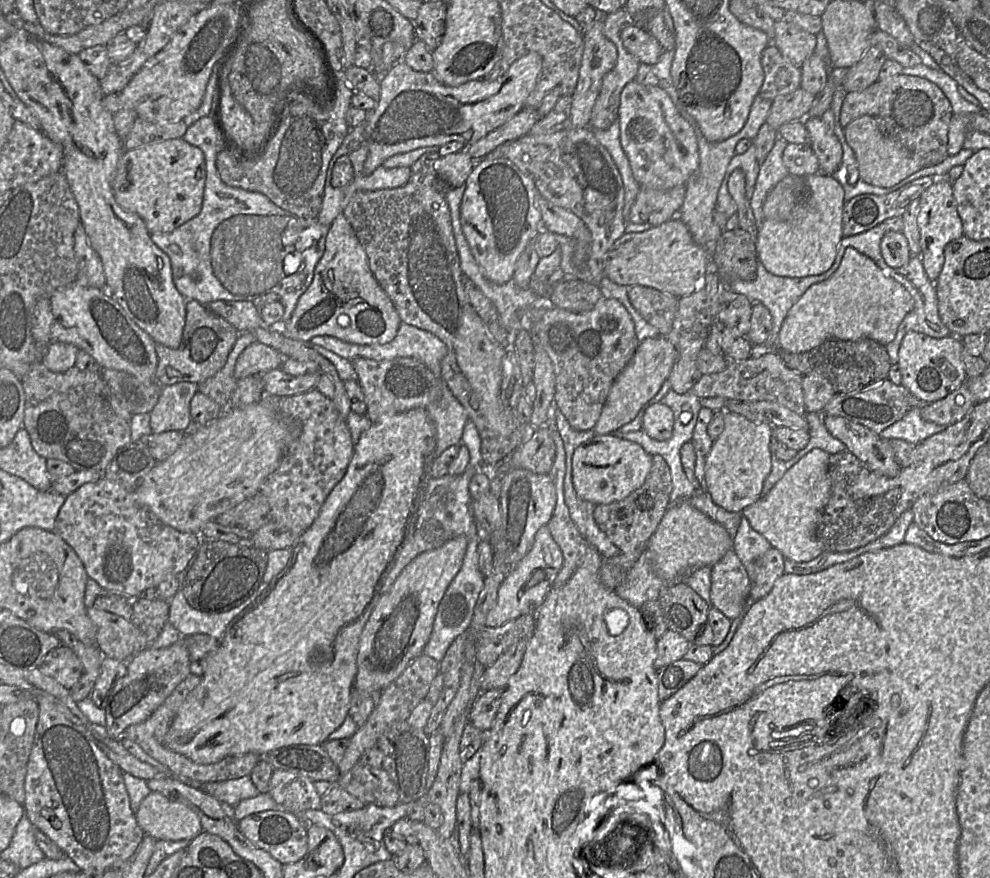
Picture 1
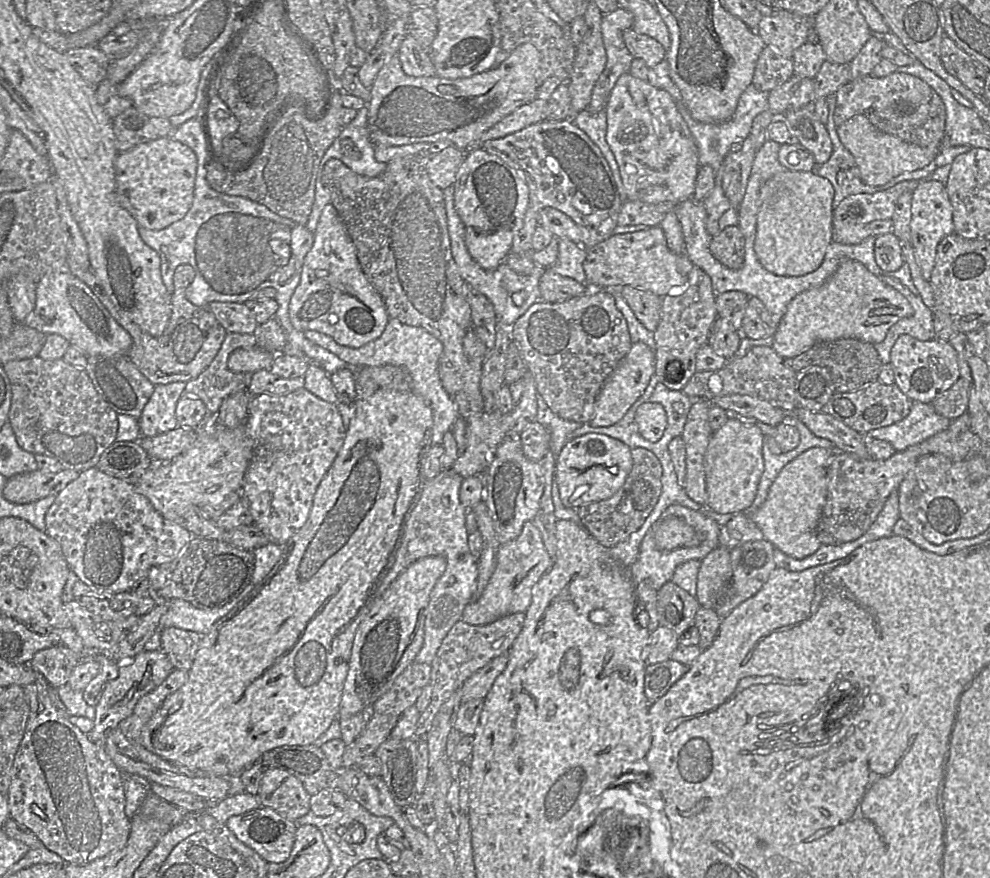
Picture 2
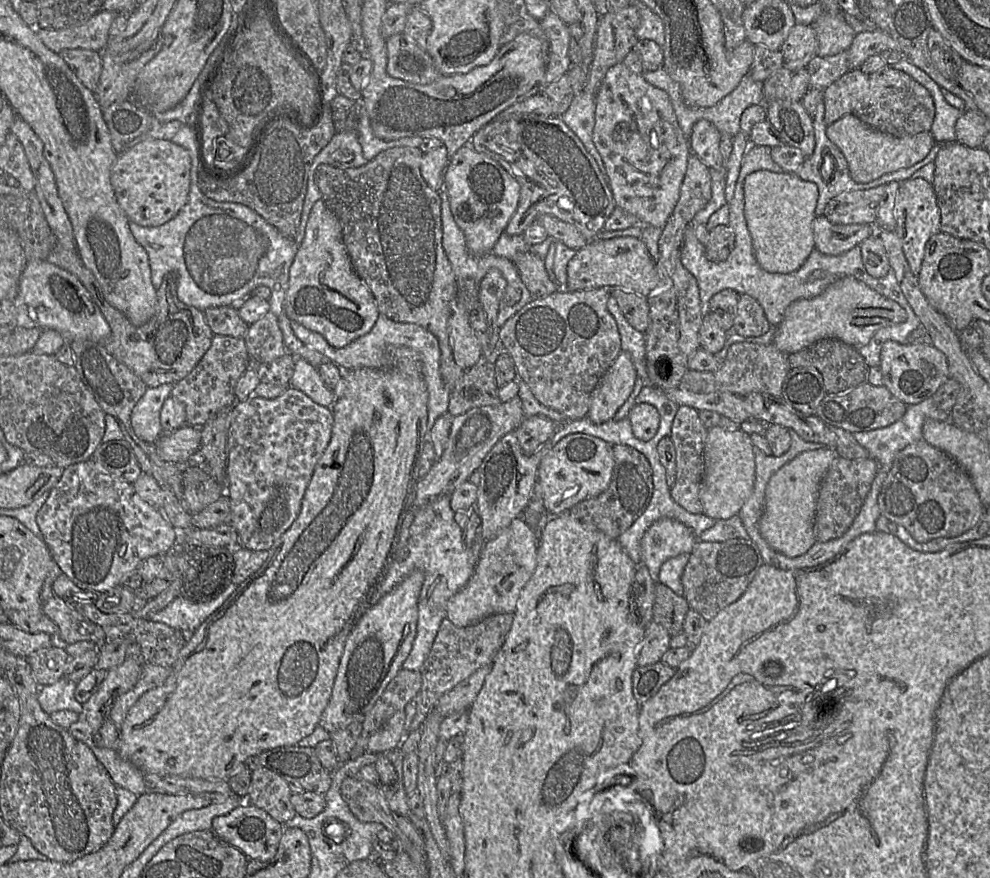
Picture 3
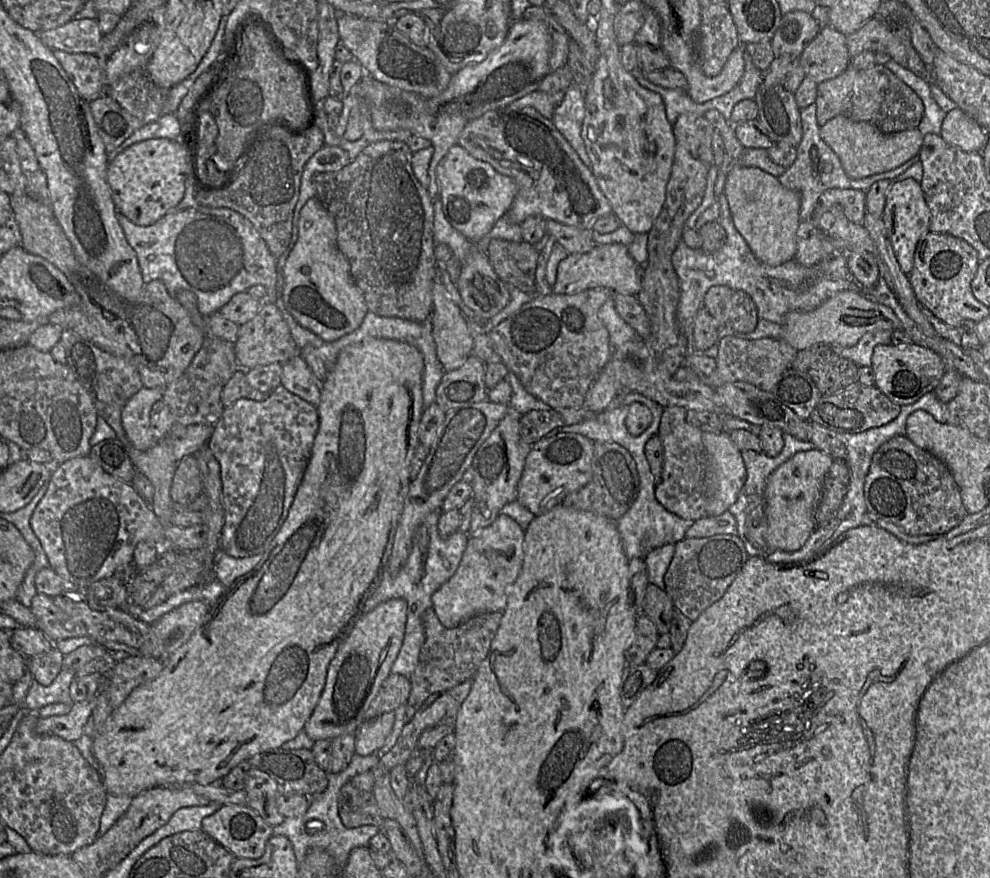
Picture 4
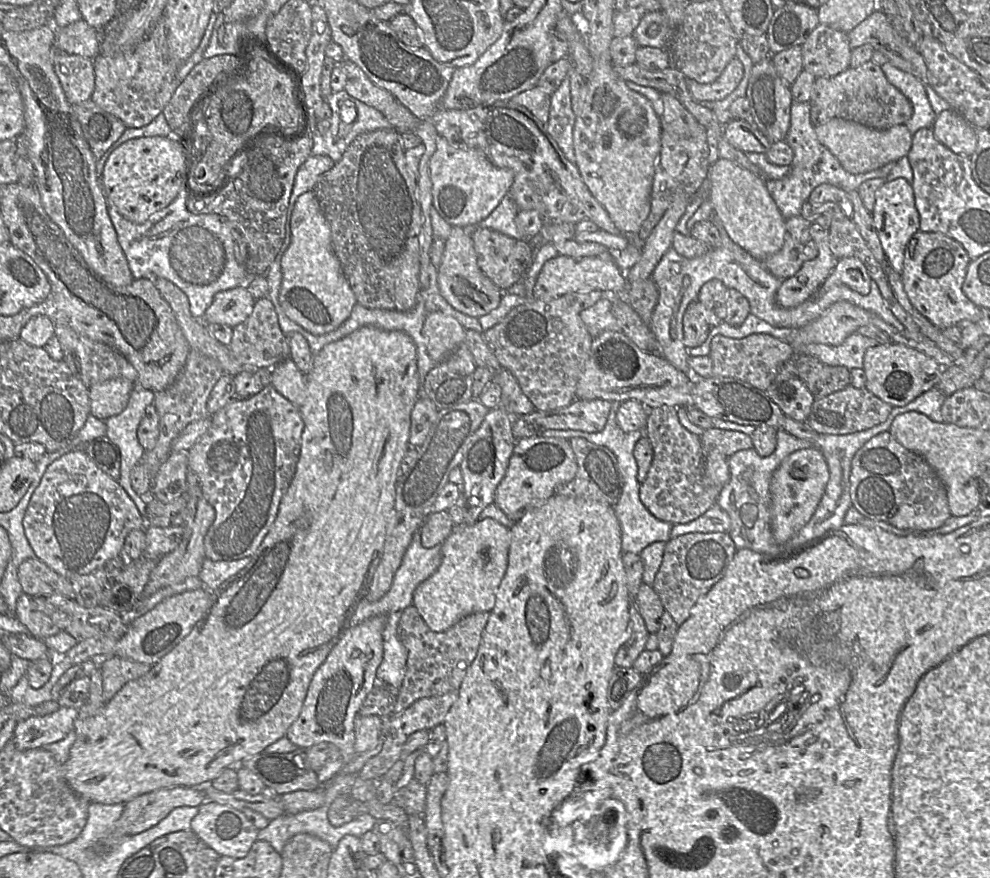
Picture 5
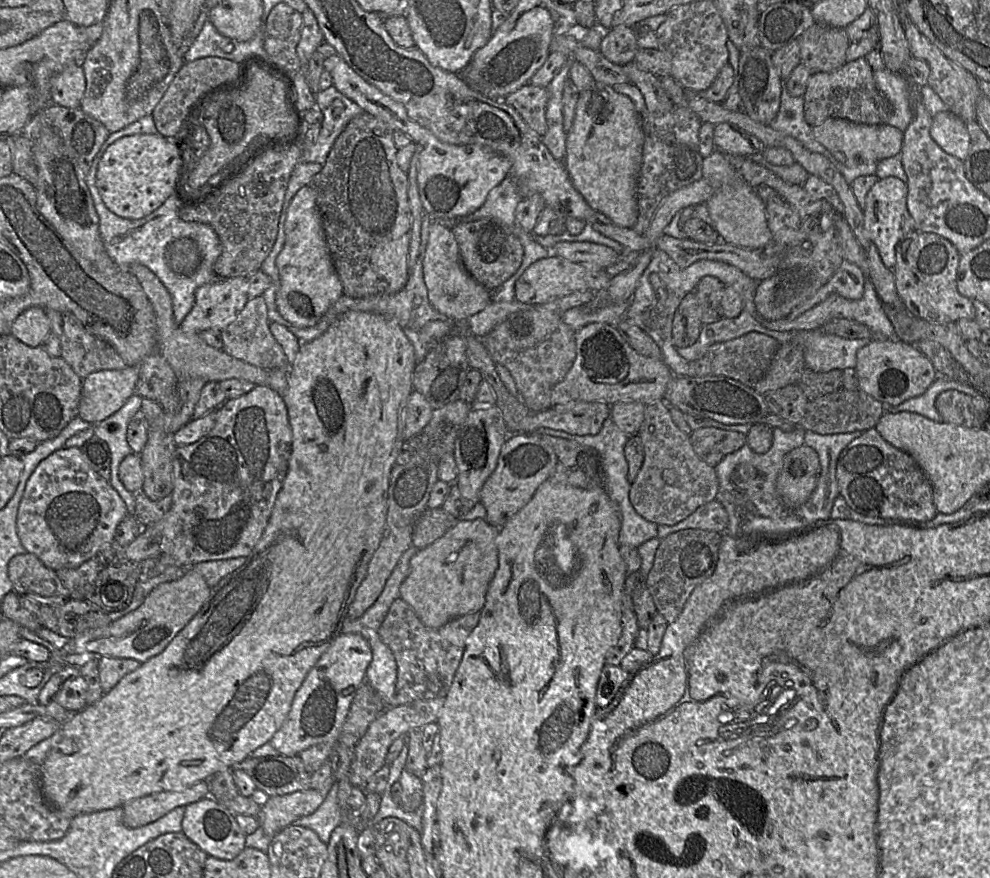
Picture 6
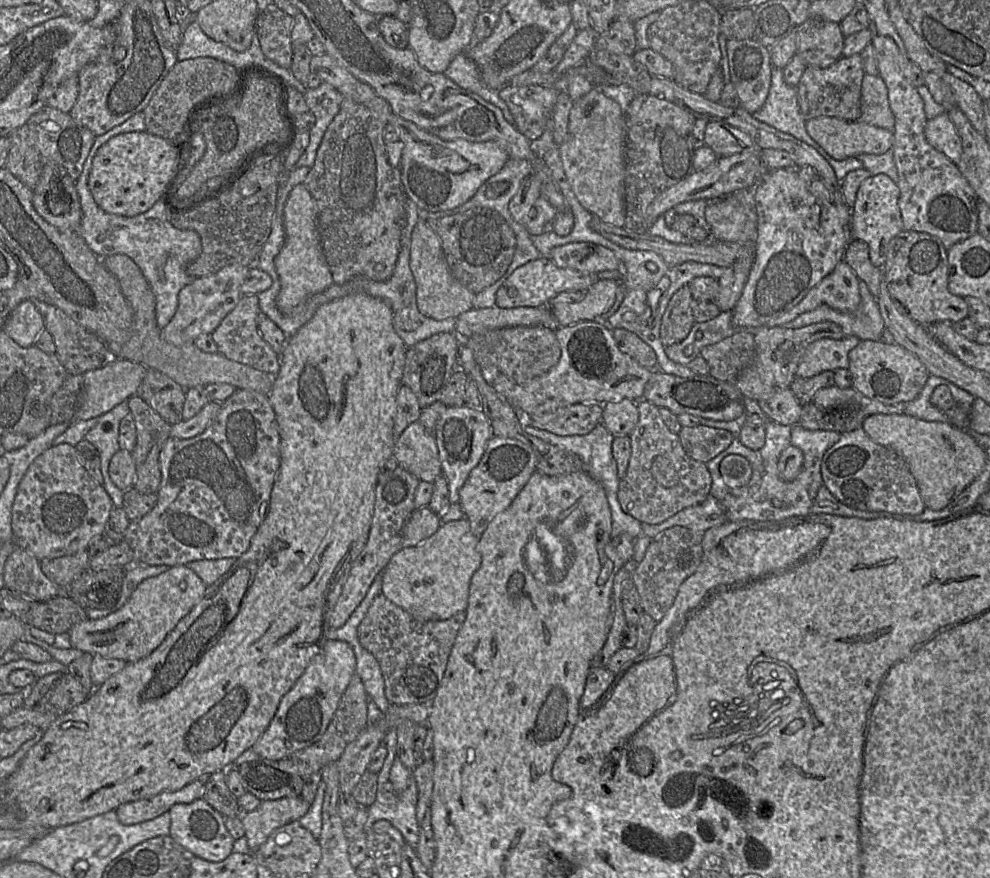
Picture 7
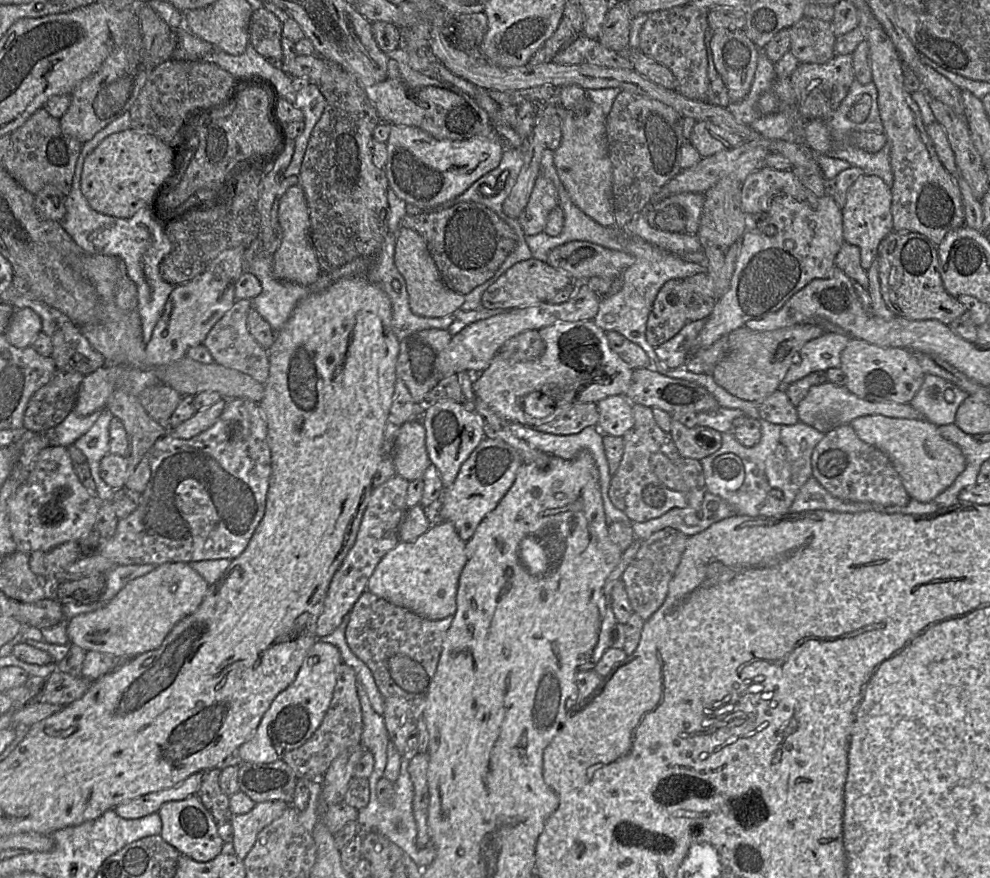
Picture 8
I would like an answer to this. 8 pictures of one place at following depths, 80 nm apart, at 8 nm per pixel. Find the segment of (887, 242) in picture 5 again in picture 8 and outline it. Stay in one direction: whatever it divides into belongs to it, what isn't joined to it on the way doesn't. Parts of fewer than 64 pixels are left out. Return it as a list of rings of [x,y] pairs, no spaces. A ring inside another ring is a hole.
[[[861,175],[848,189],[845,204],[841,207],[843,222],[843,238],[845,243],[859,247],[861,266],[868,270],[878,255],[881,241],[893,231],[893,217],[891,212],[891,188],[876,175]]]

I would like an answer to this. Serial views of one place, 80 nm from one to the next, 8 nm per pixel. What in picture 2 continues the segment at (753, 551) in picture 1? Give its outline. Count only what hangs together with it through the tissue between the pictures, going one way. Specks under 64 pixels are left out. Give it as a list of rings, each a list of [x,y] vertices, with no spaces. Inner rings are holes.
[[[737,513],[720,528],[721,546],[732,548],[744,542],[763,539],[763,533],[746,513]]]

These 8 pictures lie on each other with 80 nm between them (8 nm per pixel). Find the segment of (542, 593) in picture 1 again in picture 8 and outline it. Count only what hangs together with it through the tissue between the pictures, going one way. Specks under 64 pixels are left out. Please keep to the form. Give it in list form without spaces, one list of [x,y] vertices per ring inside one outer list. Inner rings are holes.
[[[442,522],[431,527],[413,542],[399,542],[377,564],[367,582],[367,590],[390,603],[406,608],[416,615],[429,619],[441,620],[456,611],[456,594],[460,574],[467,562],[466,541],[458,535],[454,525]]]

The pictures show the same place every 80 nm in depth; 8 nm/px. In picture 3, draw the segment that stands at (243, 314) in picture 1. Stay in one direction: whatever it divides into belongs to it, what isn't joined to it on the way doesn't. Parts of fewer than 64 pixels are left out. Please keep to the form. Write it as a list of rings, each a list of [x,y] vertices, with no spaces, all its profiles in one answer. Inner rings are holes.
[[[237,306],[211,307],[206,309],[207,324],[215,335],[244,337],[249,324],[239,315]]]

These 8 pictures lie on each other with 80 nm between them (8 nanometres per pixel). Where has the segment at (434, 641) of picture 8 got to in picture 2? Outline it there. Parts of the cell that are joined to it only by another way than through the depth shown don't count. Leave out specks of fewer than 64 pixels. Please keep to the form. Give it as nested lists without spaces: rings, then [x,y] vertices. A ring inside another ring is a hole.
[[[525,612],[510,614],[485,625],[457,622],[443,639],[431,663],[432,696],[429,705],[421,712],[415,736],[424,737],[441,706],[457,691],[464,681],[487,665],[492,659],[508,651],[522,630]]]

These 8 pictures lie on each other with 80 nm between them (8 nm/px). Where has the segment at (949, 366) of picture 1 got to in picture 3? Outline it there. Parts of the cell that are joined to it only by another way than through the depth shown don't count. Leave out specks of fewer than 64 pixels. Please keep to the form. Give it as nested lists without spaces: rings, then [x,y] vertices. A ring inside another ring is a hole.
[[[887,341],[881,348],[879,368],[883,386],[906,405],[915,405],[932,397],[950,377],[945,355],[930,343],[900,344]]]

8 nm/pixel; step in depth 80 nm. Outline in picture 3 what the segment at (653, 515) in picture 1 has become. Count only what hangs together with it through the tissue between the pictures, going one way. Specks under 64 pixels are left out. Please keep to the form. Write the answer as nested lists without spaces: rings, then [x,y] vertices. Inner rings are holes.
[[[614,445],[614,467],[608,488],[596,497],[585,499],[569,509],[575,519],[592,526],[612,539],[618,539],[646,510],[653,494],[653,473],[644,454],[624,445]]]

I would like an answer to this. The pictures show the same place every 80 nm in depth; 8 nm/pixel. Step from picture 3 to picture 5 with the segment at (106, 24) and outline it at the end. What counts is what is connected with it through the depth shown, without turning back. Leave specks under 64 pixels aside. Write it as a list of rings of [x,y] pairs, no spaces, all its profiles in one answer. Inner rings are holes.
[[[84,20],[55,28],[53,47],[66,54],[93,59],[98,55],[101,32]]]

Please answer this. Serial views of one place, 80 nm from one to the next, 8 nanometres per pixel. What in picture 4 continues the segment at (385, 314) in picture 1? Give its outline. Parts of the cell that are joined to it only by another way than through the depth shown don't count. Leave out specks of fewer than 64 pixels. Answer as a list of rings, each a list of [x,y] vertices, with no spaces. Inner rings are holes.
[[[317,197],[301,209],[298,239],[282,269],[281,298],[285,309],[304,328],[327,342],[334,342],[356,330],[369,311],[364,295],[354,282],[350,263],[337,245],[333,217]]]

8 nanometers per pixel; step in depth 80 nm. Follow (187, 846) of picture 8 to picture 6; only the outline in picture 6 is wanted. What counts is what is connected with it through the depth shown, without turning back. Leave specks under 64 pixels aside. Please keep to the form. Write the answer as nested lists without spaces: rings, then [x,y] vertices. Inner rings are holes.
[[[207,797],[185,807],[181,832],[208,856],[232,860],[246,848],[246,834],[238,825],[235,815],[237,814]]]

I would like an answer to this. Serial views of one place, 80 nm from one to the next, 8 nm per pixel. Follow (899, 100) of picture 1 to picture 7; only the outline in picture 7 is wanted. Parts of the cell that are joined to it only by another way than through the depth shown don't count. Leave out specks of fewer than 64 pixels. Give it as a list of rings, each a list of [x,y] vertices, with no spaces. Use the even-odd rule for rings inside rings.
[[[860,54],[841,57],[827,68],[807,66],[799,84],[795,87],[799,111],[805,120],[818,117],[834,117],[858,121],[861,115],[861,88],[866,73]]]

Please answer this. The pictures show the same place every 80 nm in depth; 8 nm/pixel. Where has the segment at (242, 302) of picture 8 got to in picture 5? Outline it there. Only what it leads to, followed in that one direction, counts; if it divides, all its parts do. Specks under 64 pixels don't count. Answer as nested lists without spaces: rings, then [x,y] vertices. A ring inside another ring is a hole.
[[[262,297],[255,301],[250,316],[233,327],[228,348],[236,360],[249,369],[273,368],[290,359],[288,337],[279,326],[278,315],[270,299]]]

